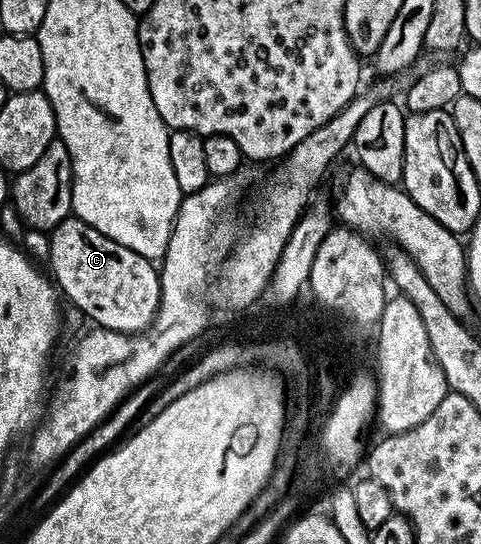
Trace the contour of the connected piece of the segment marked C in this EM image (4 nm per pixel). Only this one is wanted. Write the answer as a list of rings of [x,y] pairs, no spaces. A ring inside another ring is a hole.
[[[78,216],[66,218],[55,226],[49,238],[49,264],[56,287],[79,311],[93,320],[96,327],[123,333],[144,333],[154,325],[162,302],[162,277],[152,259],[142,251],[117,244],[111,237],[105,236],[100,227],[85,224]]]

